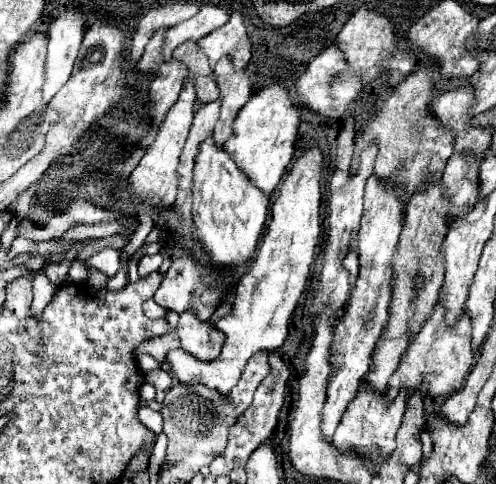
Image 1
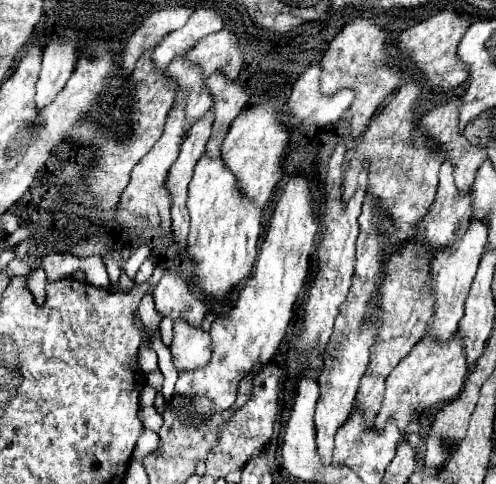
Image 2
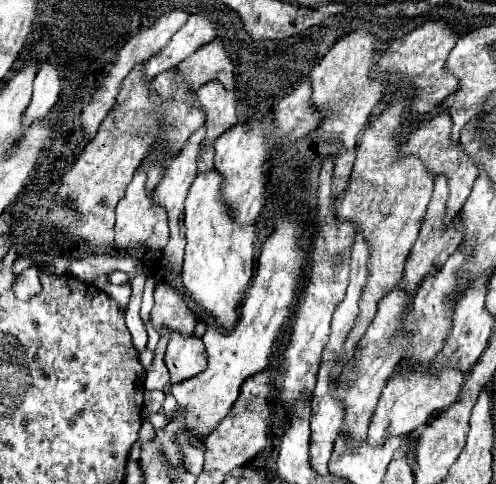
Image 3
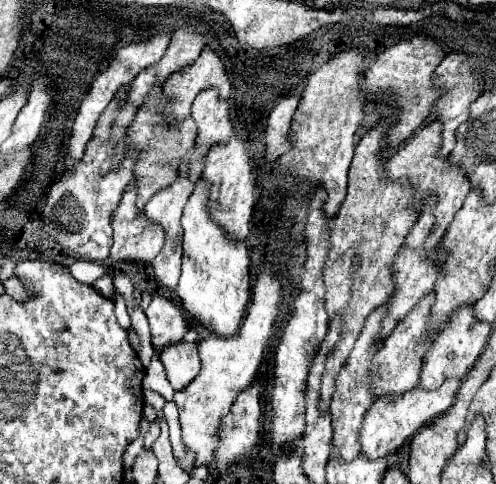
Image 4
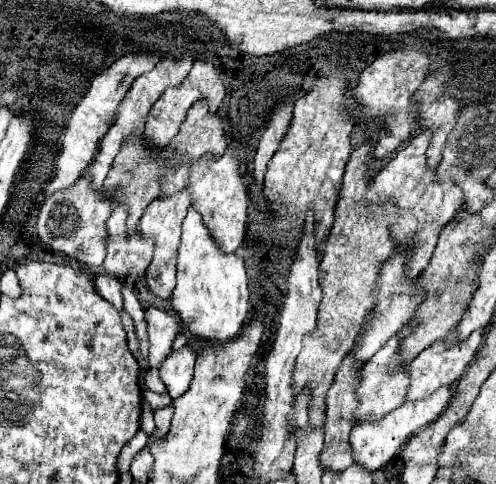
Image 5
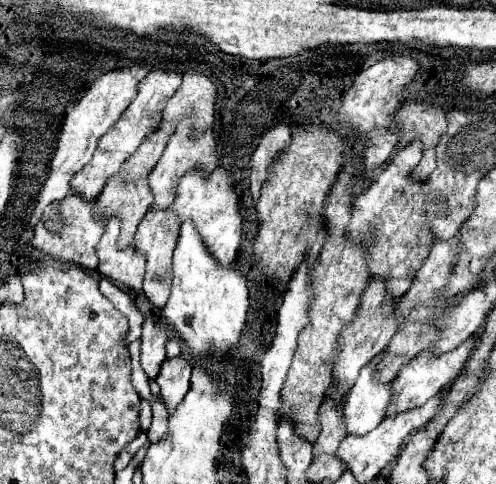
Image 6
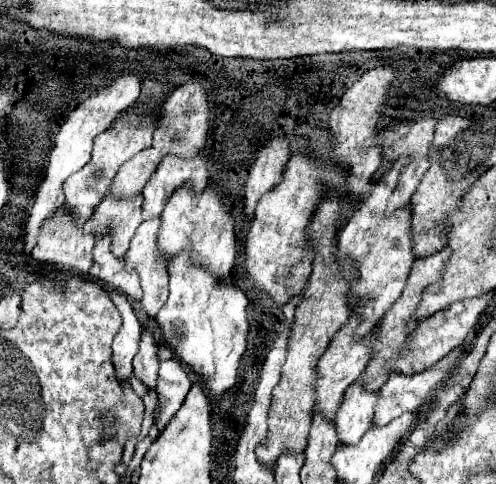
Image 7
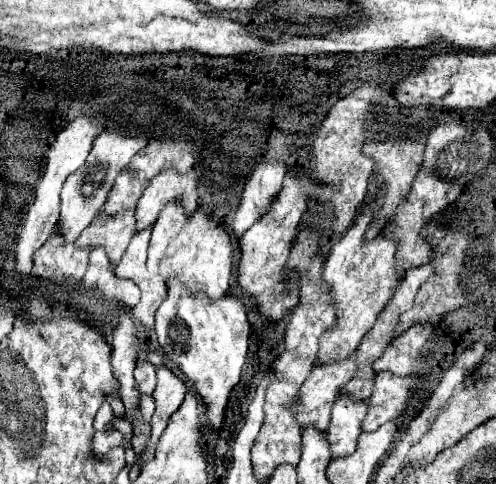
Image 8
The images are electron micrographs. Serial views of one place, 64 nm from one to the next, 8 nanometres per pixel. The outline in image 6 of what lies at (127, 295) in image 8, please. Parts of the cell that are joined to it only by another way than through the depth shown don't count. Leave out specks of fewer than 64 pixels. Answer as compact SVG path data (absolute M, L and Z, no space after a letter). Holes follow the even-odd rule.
M112 216L108 218L104 236L100 240L100 264L98 272L132 292L142 292L142 278L144 278L144 254L134 248L134 244L120 248L118 246L120 236L120 218Z

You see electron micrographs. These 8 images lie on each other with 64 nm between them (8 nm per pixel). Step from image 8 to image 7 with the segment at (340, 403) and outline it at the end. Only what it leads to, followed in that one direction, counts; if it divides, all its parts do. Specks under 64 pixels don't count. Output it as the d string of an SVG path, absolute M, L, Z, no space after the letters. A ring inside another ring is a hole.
M364 374L346 390L344 402L336 412L336 428L340 444L356 444L374 426L378 392L366 390L362 378Z

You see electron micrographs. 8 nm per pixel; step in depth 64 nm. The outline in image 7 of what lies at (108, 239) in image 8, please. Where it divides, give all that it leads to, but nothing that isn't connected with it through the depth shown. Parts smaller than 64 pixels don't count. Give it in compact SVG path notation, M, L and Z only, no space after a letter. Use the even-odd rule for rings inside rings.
M108 192L94 208L94 214L88 218L84 228L88 228L88 232L96 232L98 236L112 230L112 252L114 256L124 256L136 228L142 224L142 204L142 192L134 198L116 198Z

